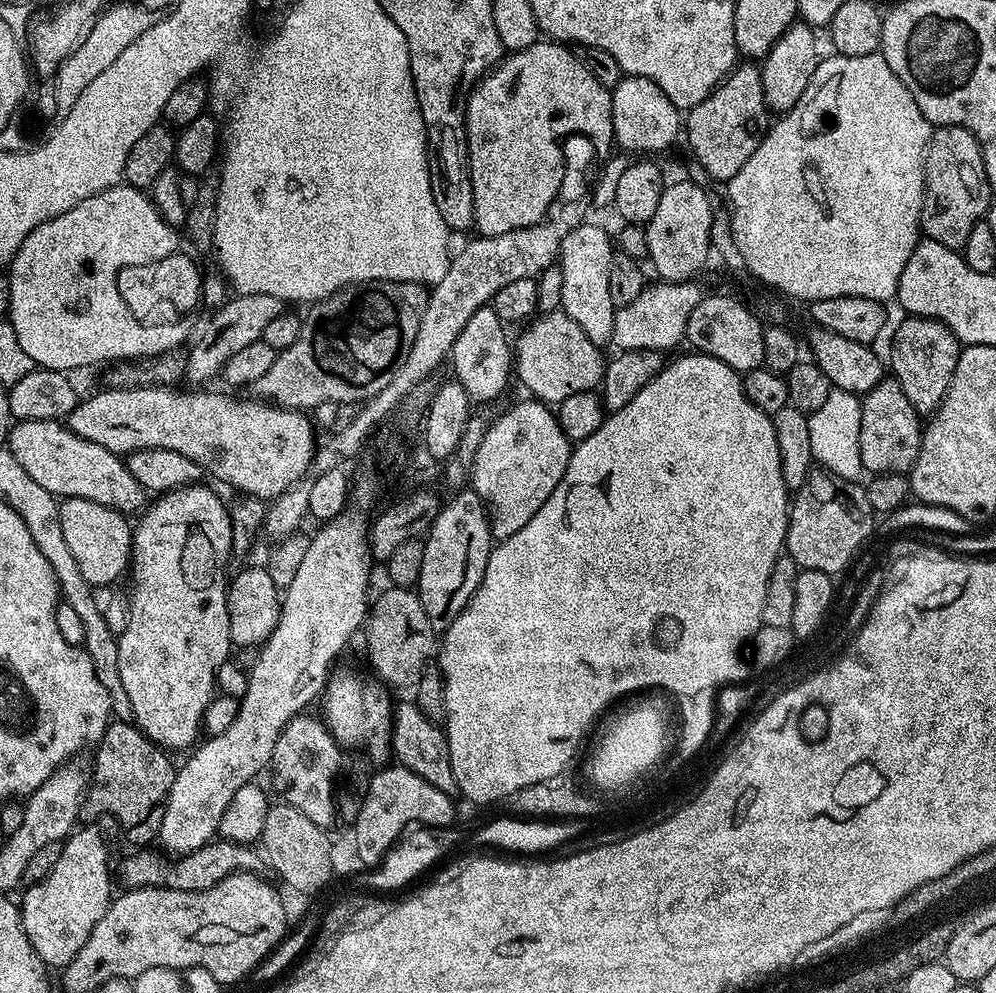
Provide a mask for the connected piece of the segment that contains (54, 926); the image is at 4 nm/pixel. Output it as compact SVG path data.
M77 827L62 843L62 854L58 862L54 862L54 870L46 874L36 884L28 884L23 889L24 901L19 901L20 921L26 930L26 938L34 946L38 958L42 958L49 969L63 970L68 963L86 946L86 938L90 938L90 930L98 926L102 914L112 904L114 891L112 892L112 876L114 880L114 868L112 872L112 860L108 857L108 844L104 836L96 828Z

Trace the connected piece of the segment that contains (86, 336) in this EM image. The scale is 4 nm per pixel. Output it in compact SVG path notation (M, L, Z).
M123 182L114 185L110 190L102 190L102 194L94 194L94 198L86 198L82 202L78 202L78 206L74 206L54 218L50 218L50 222L42 222L42 226L35 228L26 238L26 242L22 242L22 246L16 251L16 257L13 258L6 272L10 286L7 315L10 317L14 333L18 336L19 345L33 359L34 364L42 368L49 368L55 372L72 374L75 368L92 368L95 364L104 366L109 362L140 360L144 356L156 356L172 349L179 349L184 344L182 343L184 340L183 323L143 324L142 321L136 320L134 314L130 314L126 302L122 302L122 294L118 290L118 282L116 281L116 275L123 268L142 266L146 262L154 262L158 258L166 258L171 252L177 251L176 236L178 236L177 229L164 221L162 214L154 206L151 195L147 191L134 188L131 184Z

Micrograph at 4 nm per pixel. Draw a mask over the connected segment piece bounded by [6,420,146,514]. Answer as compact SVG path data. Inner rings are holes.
M58 420L13 423L6 447L30 477L57 498L90 498L90 502L102 502L102 506L110 506L125 514L139 513L145 507L144 487L134 482L134 474L130 474L127 463L117 453L94 442L86 442L71 432L67 423Z

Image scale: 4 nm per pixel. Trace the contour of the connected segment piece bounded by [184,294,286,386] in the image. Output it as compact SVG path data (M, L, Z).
M236 294L231 298L225 299L224 303L215 309L216 312L212 316L212 321L204 328L204 333L196 340L196 345L192 349L187 349L187 364L185 366L184 375L187 382L192 386L204 386L207 380L212 380L221 375L226 366L226 362L230 362L230 358L234 358L234 354L246 350L246 346L250 346L250 342L255 340L263 340L264 331L270 322L274 322L274 318L278 318L286 311L285 301L273 298L271 294Z

